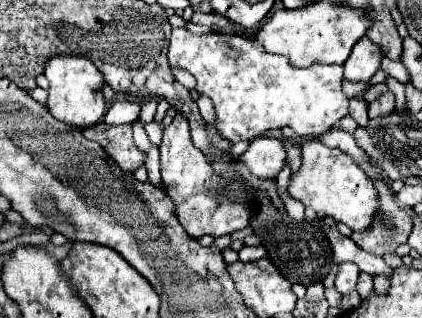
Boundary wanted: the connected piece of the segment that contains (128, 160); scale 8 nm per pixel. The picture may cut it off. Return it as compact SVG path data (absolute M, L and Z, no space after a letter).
M96 123L90 129L82 131L86 139L92 139L104 147L104 151L120 165L122 171L134 173L146 163L146 153L140 151L132 139L132 127L130 125L106 125Z

